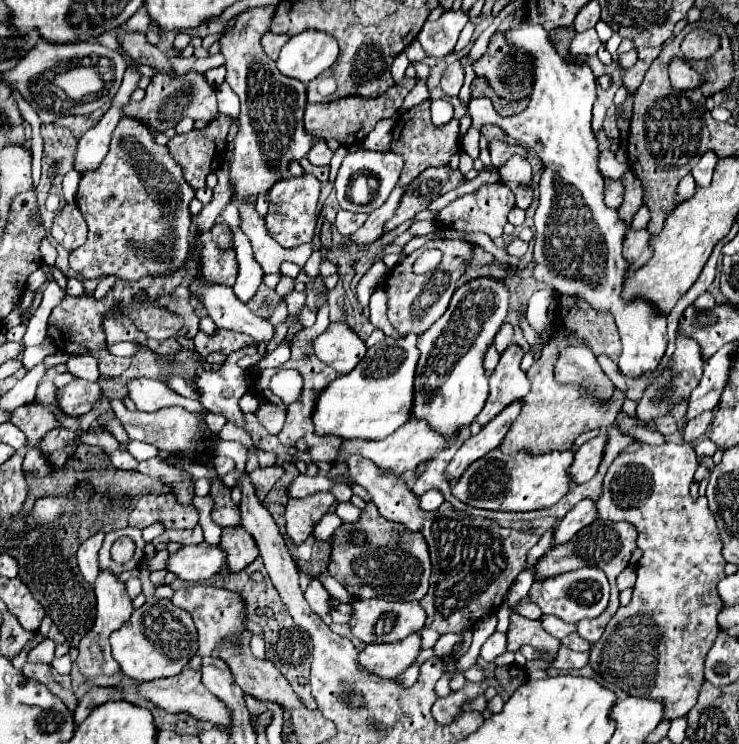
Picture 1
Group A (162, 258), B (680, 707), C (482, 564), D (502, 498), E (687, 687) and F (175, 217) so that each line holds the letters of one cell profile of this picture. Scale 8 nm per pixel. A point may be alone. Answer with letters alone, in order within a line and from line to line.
A F
B E
C
D

